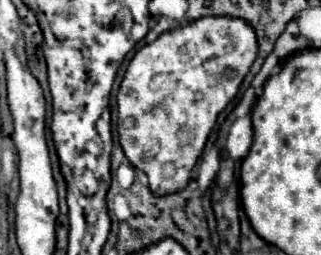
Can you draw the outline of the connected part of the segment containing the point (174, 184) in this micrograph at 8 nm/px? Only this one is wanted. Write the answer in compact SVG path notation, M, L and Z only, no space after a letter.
M200 17L168 29L154 43L144 45L130 61L118 91L118 135L128 161L150 179L150 191L158 197L180 193L192 179L192 169L208 141L220 111L236 97L258 53L256 29L242 17Z

